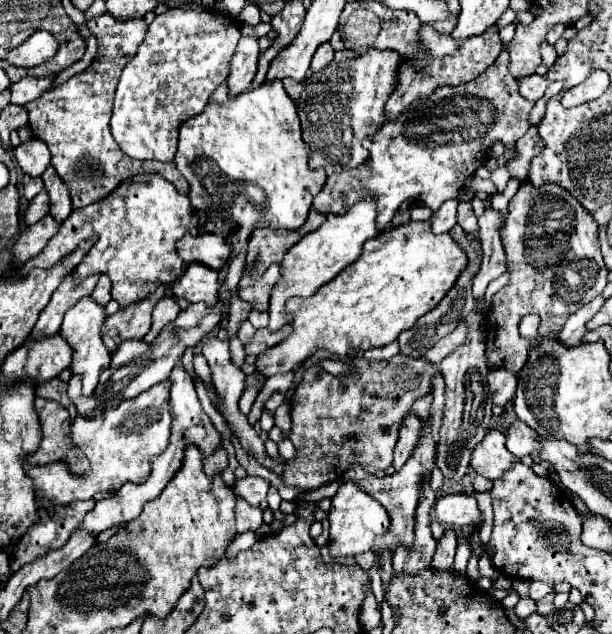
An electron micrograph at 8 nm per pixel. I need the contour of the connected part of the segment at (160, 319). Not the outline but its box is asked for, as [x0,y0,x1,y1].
[143,294,180,343]

